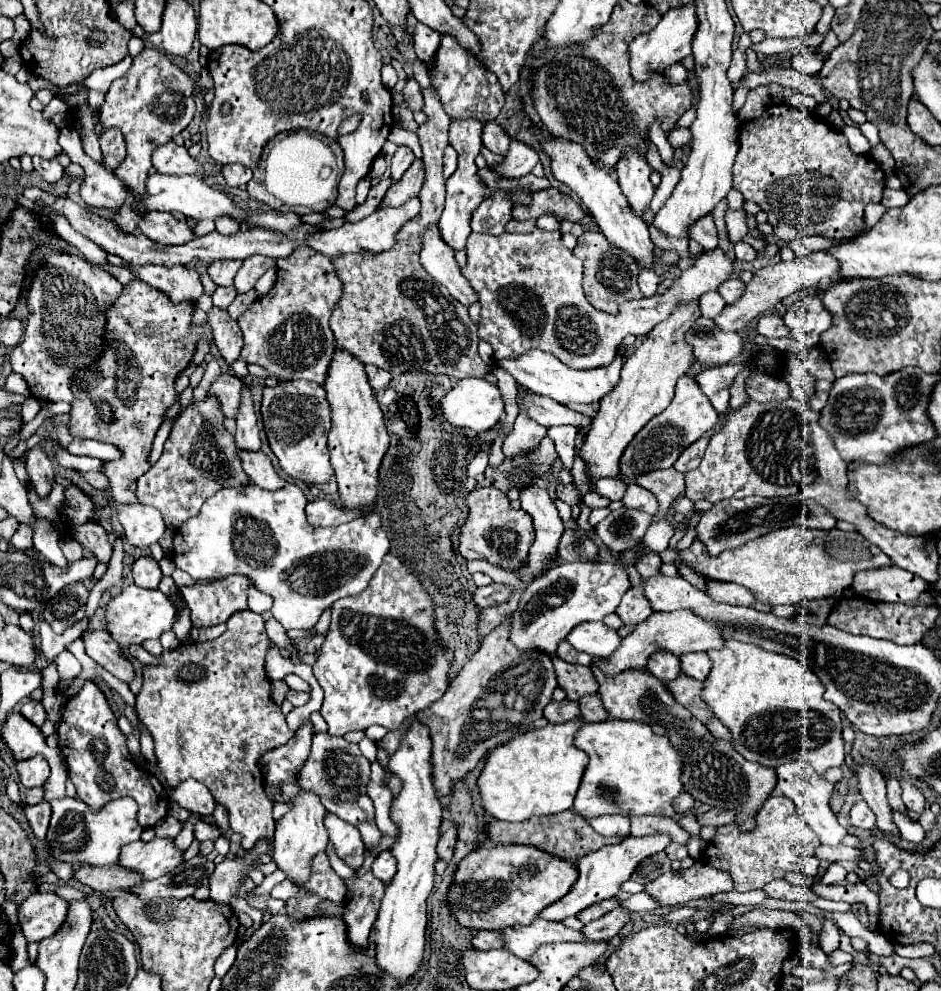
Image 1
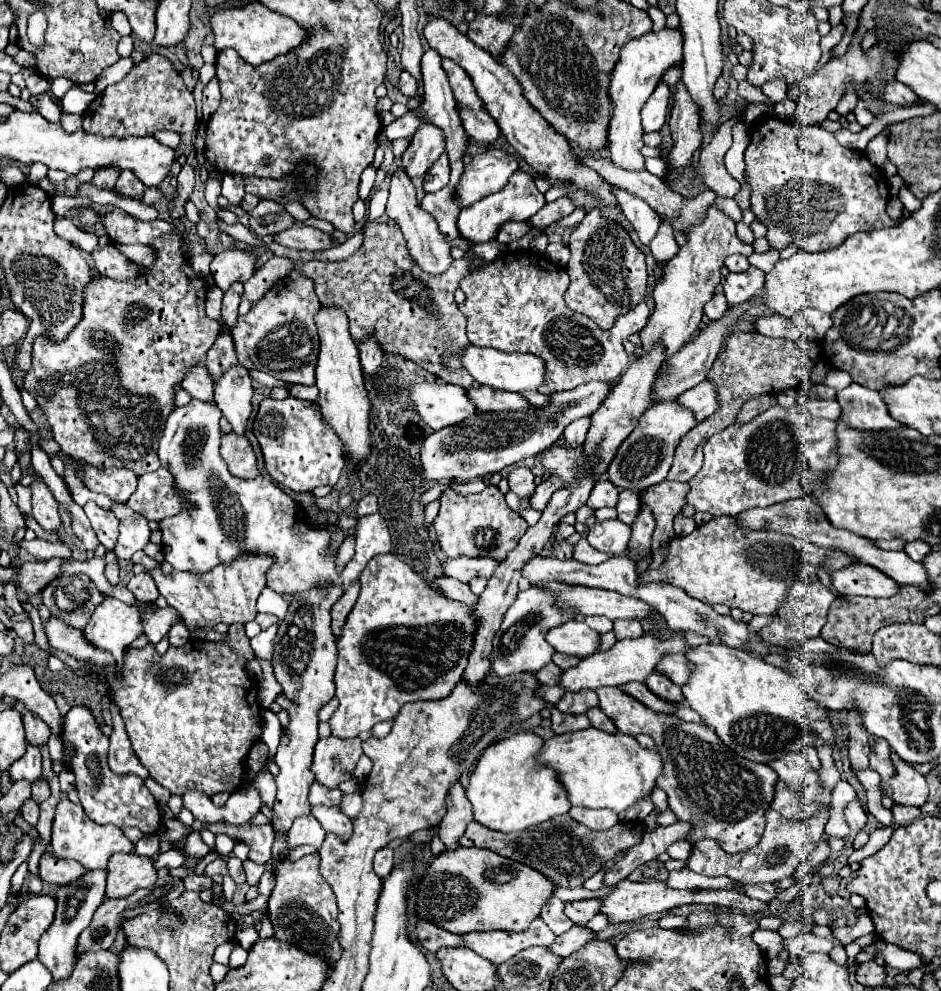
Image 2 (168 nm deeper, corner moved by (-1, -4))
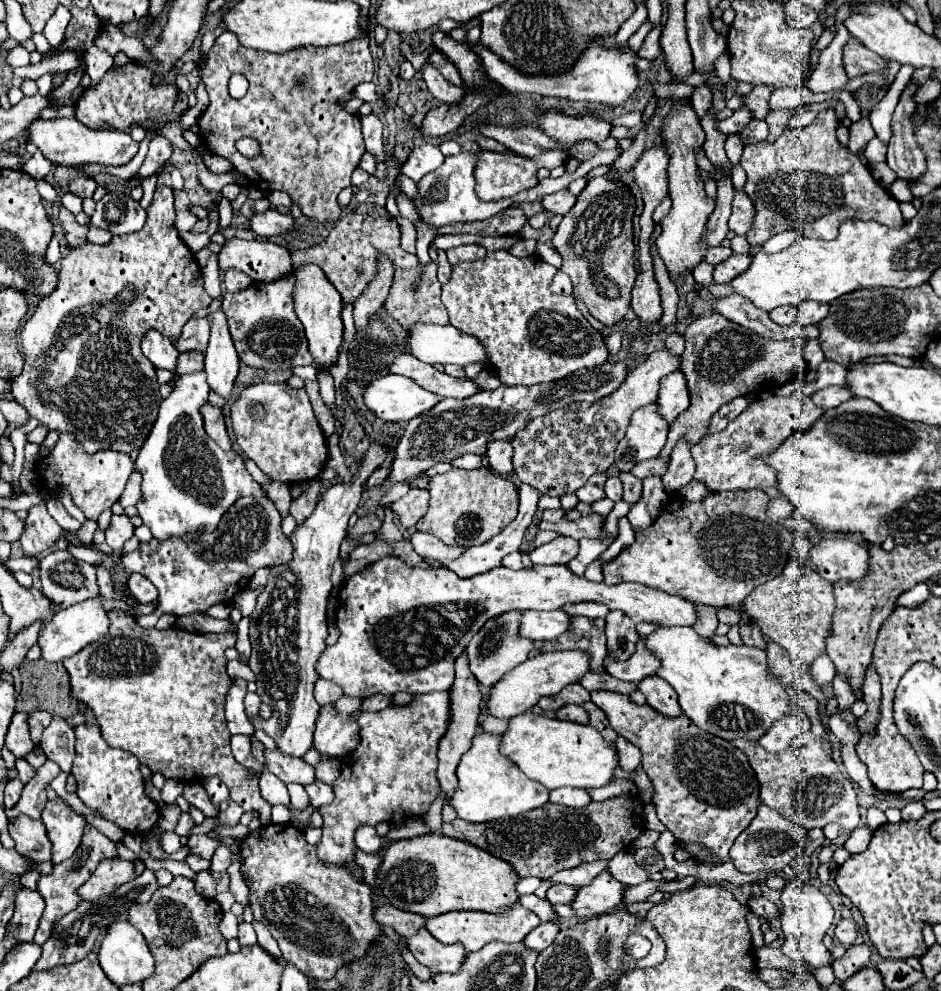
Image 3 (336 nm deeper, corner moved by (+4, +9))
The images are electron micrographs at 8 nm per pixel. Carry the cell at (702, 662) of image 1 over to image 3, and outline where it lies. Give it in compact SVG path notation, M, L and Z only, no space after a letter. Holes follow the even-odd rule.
M644 638L638 640L636 652L632 654L630 660L626 660L626 662L608 660L606 662L608 674L612 674L618 680L634 682L634 684L638 684L646 676L652 676L656 672L656 666L660 666L660 662L656 662L656 658L652 658L652 654L648 654L648 650L644 650Z

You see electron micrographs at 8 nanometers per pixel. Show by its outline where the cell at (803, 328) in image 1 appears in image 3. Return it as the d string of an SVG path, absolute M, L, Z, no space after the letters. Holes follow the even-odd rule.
M802 302L800 306L797 306L797 324L800 326L808 326L808 324L818 324L822 322L826 316L828 316L828 310L830 306L828 304L822 304L822 302Z

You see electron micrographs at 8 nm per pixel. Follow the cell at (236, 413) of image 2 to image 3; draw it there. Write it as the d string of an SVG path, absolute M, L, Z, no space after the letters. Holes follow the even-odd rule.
M222 310L208 314L210 322L210 340L206 350L206 374L208 384L214 392L218 392L222 398L228 398L234 386L234 378L238 376L238 354L232 342L232 336L228 332L226 316Z

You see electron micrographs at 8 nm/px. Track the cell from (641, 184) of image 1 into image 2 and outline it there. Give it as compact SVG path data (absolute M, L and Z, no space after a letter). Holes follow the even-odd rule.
M661 29L657 33L645 33L637 39L631 39L621 47L621 55L617 67L613 69L611 79L611 99L615 105L615 113L609 125L609 151L611 161L627 171L643 171L645 157L641 155L643 143L643 127L641 127L641 107L655 91L655 85L661 81L667 69L679 65L683 61L683 33L681 29Z

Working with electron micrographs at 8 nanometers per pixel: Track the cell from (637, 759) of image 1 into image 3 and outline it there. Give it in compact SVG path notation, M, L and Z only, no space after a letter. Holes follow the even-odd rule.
M524 712L508 720L508 728L504 730L500 742L500 754L516 762L530 780L544 784L548 790L562 786L604 786L612 778L612 770L618 766L618 754L604 742L596 728L546 718L534 712Z

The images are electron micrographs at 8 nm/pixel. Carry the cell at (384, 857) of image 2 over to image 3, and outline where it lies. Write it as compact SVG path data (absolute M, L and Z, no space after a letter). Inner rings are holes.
M362 824L356 828L356 834L354 834L354 842L360 850L372 854L372 852L378 852L382 848L382 840L380 836L376 834L376 830L368 824Z

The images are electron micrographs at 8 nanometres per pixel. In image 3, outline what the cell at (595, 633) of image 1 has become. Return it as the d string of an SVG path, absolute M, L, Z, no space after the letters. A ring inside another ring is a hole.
M526 610L520 616L518 632L528 640L554 640L568 630L568 622L570 616L562 610L552 610L552 612Z

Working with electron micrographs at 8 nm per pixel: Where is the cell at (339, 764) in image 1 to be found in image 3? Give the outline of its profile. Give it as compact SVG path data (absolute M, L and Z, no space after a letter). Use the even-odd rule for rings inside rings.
M326 704L320 708L316 730L314 730L314 746L318 752L328 756L348 756L360 744L360 726L350 714L336 712L334 704Z

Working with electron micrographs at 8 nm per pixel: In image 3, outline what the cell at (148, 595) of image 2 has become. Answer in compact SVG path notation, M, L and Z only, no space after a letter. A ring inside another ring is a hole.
M132 574L128 578L126 586L132 592L132 596L136 598L136 602L140 602L140 604L152 604L158 600L158 590L152 586L152 582L148 582L148 578L144 578L140 574Z

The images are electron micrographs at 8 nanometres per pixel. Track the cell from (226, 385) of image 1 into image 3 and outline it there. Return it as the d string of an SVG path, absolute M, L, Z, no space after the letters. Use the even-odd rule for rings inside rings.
M148 330L148 334L144 334L142 338L142 352L144 356L156 366L156 368L166 368L166 370L174 370L176 366L176 358L178 352L172 346L172 340L164 338L160 332L156 330Z

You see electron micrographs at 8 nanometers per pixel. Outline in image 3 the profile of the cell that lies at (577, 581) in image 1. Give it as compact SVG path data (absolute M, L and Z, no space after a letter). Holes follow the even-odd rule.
M512 612L512 614L500 614L500 616L492 618L490 622L486 622L480 628L480 632L470 640L470 644L464 650L466 656L468 656L470 672L486 688L494 686L508 670L512 670L518 664L522 664L528 658L528 652L532 650L532 640L520 638L516 634L516 622L518 622L518 618L520 618L520 614L516 614L516 612Z

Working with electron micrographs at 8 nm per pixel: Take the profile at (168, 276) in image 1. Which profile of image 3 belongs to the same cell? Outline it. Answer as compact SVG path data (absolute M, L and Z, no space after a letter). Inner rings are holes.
M60 206L60 214L58 214L58 224L62 226L64 230L64 238L68 240L68 244L74 244L74 246L84 246L86 244L86 234L88 234L88 226L82 226L76 222L74 214L68 212L66 208Z

